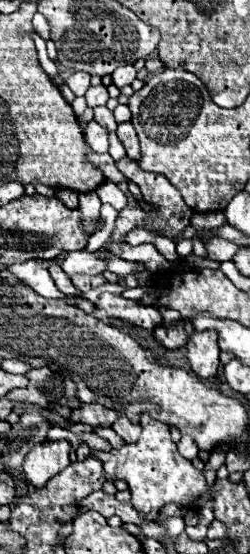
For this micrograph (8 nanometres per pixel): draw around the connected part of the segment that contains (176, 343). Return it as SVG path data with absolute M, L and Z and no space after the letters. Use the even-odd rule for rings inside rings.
M181 319L177 325L159 325L155 327L155 339L167 349L179 349L187 343L189 335L195 331L189 319Z

